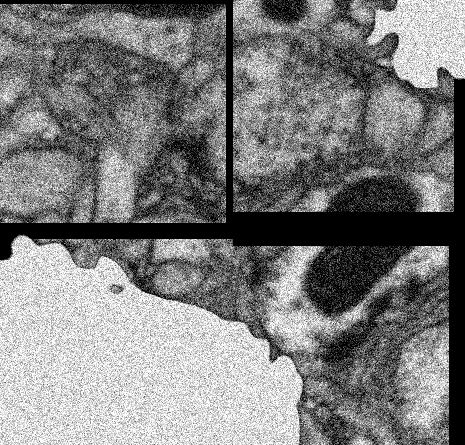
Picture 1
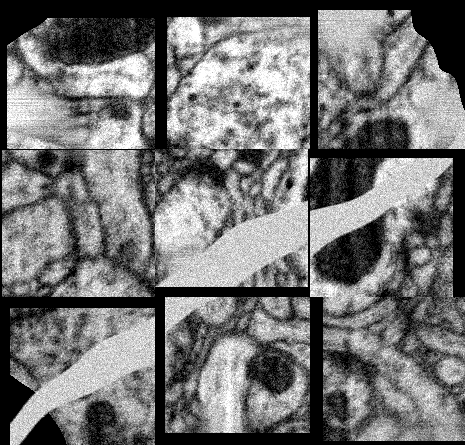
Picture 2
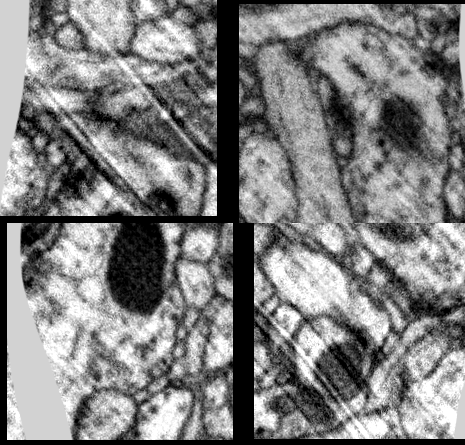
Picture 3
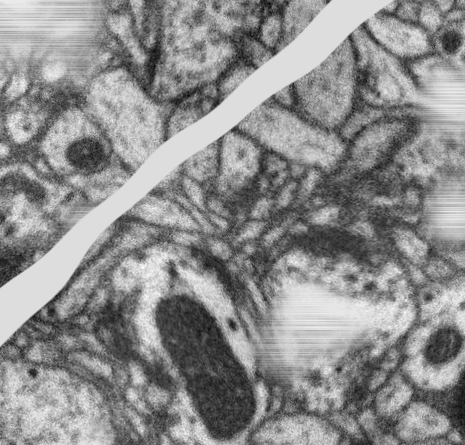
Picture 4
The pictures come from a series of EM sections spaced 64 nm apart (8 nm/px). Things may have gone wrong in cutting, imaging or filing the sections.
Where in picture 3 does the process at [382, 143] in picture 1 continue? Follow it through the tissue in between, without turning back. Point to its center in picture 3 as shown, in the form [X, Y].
[107, 417]

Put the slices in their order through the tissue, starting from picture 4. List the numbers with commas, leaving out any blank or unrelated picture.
4, 1, 2, 3

